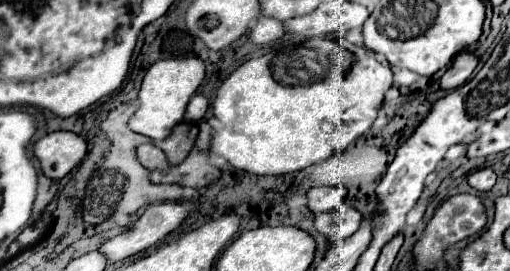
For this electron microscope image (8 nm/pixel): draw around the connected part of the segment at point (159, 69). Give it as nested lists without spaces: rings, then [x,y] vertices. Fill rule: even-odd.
[[[170,57],[170,59],[156,61],[144,75],[144,81],[138,93],[140,107],[132,115],[128,127],[154,141],[166,139],[172,133],[174,125],[178,125],[184,119],[186,105],[190,97],[196,93],[196,89],[200,87],[200,83],[204,81],[204,75],[206,75],[206,67],[204,67],[204,61],[198,57]]]

